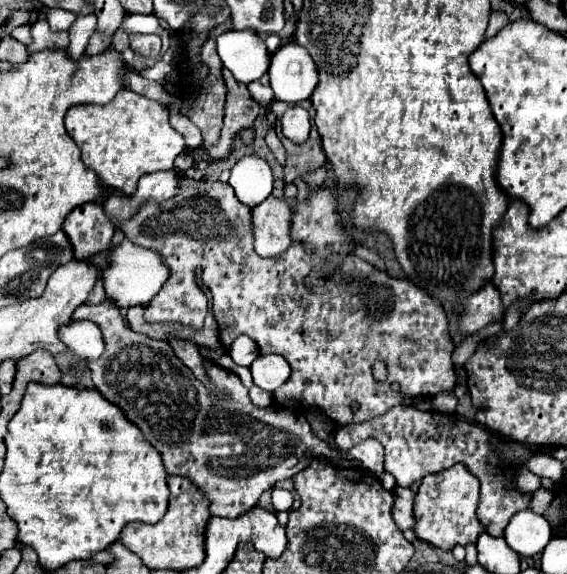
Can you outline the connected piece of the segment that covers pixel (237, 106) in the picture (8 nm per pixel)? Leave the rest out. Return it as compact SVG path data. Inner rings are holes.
M223 67L223 79L227 85L225 127L221 131L221 141L215 147L205 149L211 159L223 159L233 145L233 135L245 127L251 127L259 113L259 105L253 101L247 85L235 81L235 77L225 67Z

